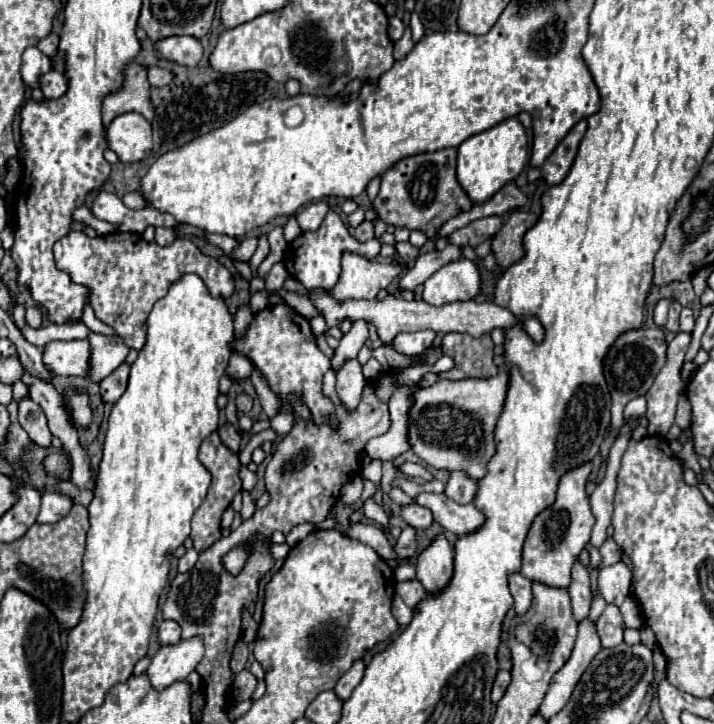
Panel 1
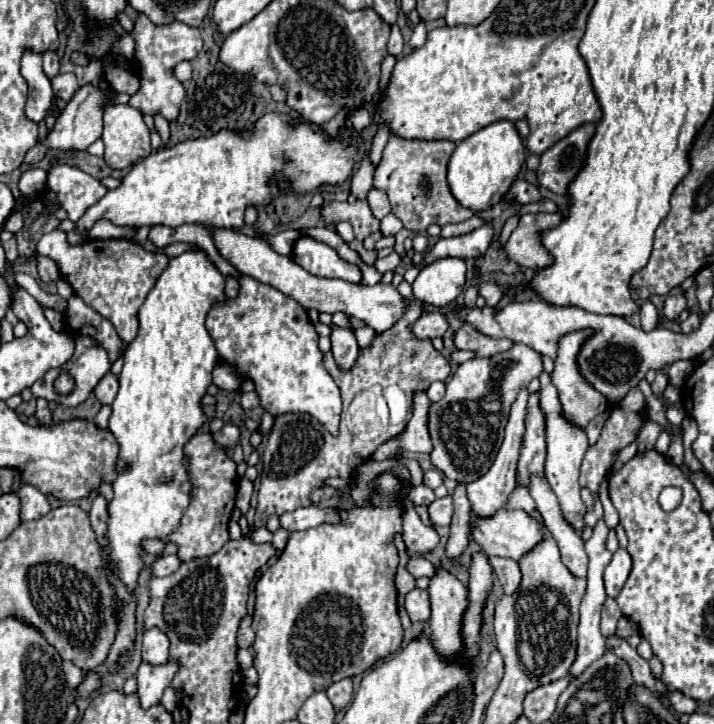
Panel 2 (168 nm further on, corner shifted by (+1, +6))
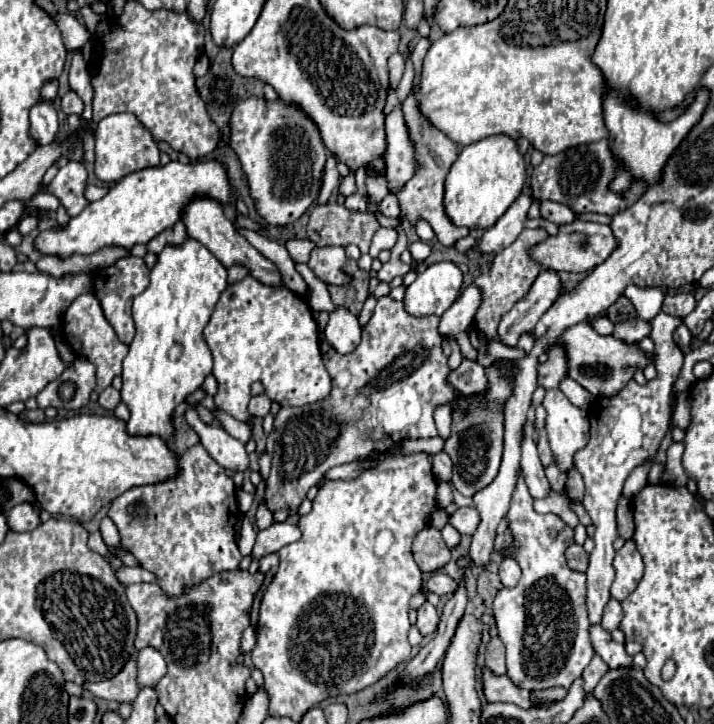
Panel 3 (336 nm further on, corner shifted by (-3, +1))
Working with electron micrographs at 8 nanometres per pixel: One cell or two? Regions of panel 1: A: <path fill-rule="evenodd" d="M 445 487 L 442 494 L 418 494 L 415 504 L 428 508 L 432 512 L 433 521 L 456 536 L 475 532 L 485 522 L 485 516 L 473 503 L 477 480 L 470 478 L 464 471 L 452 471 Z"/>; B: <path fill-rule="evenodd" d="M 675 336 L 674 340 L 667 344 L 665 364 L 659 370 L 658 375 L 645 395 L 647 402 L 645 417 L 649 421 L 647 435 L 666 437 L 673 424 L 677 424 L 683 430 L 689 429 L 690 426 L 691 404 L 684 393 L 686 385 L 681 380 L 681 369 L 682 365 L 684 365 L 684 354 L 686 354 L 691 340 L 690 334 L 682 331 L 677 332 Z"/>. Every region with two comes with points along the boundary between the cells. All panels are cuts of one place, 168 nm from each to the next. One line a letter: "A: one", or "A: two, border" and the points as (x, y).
A: two, border (443, 493), (460, 503), (472, 503)
B: two, border (683, 391), (678, 396), (676, 402), (675, 423)

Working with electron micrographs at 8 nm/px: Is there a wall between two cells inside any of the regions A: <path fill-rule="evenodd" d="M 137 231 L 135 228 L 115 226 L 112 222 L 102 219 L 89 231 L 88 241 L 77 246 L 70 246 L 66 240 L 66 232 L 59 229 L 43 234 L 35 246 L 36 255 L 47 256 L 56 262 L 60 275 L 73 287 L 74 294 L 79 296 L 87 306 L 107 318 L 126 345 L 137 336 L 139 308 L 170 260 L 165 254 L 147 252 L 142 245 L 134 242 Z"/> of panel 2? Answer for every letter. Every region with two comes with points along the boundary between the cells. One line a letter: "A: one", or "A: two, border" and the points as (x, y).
A: two, border (88, 239), (124, 238), (132, 241)

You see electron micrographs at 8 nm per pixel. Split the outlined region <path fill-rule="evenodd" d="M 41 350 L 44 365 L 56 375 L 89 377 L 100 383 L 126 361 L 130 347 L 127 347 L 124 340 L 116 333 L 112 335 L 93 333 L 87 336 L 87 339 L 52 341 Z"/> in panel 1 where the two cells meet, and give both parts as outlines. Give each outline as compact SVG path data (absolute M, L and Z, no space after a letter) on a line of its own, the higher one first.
M93 333L87 336L87 339L91 347L89 378L100 383L126 361L130 347L127 347L116 333L112 335Z
M88 339L52 341L41 350L44 365L56 375L89 377L91 347Z

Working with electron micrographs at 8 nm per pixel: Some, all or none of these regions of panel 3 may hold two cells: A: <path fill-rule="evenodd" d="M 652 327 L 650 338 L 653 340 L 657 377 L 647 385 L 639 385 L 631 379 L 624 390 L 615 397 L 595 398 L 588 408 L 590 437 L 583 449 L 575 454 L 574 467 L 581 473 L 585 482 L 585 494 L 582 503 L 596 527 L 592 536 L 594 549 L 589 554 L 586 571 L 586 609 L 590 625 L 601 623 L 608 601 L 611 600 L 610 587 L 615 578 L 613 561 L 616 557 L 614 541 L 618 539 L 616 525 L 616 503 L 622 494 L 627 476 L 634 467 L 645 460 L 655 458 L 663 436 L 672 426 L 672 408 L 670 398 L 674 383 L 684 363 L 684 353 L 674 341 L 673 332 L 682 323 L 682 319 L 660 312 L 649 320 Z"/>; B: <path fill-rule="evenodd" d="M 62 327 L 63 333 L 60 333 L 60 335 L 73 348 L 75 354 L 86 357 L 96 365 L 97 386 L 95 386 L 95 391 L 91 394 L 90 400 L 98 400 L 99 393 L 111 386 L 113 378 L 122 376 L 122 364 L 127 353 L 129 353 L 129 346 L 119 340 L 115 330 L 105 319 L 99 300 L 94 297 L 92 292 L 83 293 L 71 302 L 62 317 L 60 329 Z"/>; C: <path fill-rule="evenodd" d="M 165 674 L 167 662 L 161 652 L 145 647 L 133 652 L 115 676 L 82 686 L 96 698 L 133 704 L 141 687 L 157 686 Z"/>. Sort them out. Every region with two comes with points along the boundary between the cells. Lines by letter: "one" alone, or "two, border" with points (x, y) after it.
A: one
B: one
C: two, border (136, 652), (136, 680), (140, 687)

